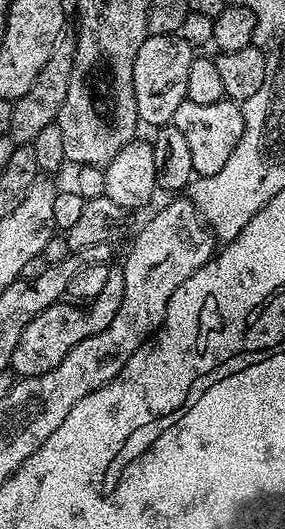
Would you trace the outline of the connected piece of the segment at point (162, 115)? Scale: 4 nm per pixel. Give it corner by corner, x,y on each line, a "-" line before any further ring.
165,32
158,36
150,36
142,48
138,48
138,56
134,56
134,100
138,108
138,116
143,125
159,128
171,123
174,112
178,112
178,104
186,100
186,76
190,72
190,64
194,57
194,47
180,38
179,33

